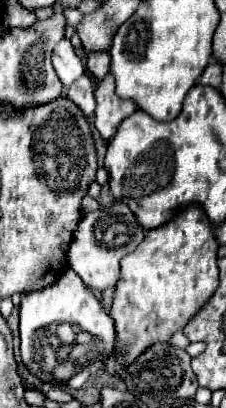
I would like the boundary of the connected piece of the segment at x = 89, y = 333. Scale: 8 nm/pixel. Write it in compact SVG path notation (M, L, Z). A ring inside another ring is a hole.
M69 270L47 288L27 292L21 296L21 358L27 370L43 382L59 384L63 388L81 388L89 376L101 372L103 360L115 348L115 328L111 316L103 310L93 292L83 286L81 278ZM67 322L77 328L75 346L57 346L55 326Z

